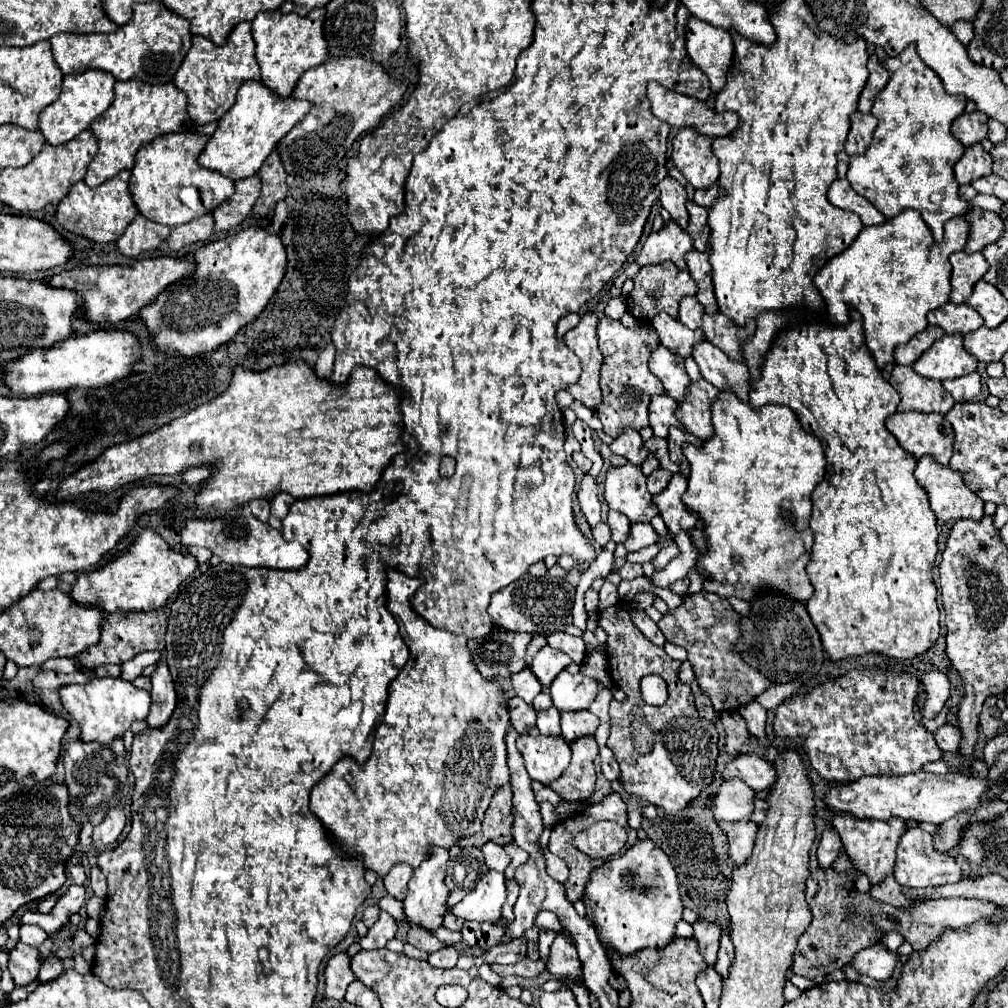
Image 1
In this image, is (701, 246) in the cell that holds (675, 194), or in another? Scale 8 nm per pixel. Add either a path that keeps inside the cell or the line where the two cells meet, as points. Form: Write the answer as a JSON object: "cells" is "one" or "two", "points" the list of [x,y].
{"cells":"two","points":[[686,230],[688,228],[689,223],[689,215],[686,207],[686,203],[688,202]]}

